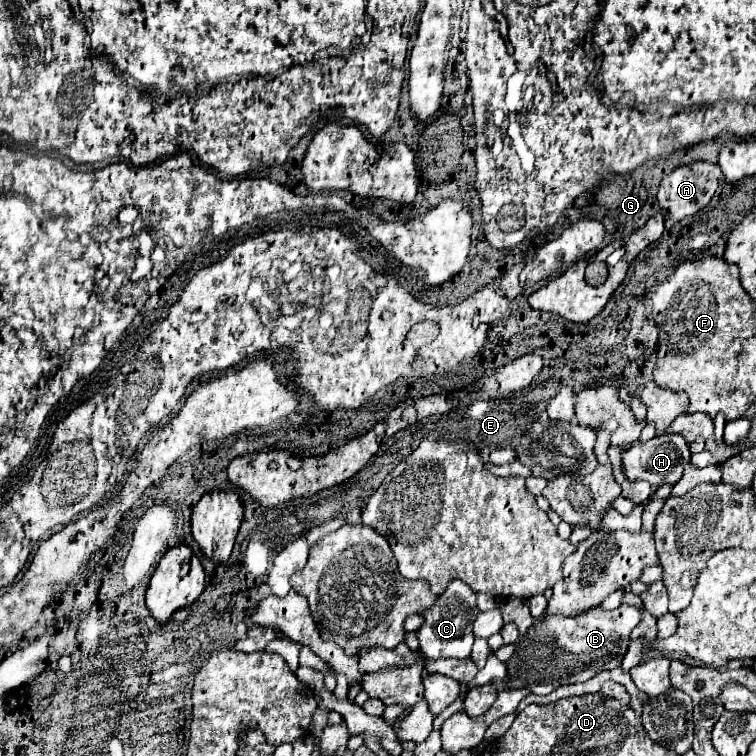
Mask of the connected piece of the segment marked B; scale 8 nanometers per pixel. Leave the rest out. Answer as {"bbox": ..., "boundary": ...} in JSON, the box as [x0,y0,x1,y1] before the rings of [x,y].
{"bbox":[507,605,641,695],"boundary":[[[621,605],[613,611],[587,611],[577,617],[555,615],[555,619],[535,619],[529,633],[515,645],[513,657],[507,661],[509,689],[529,687],[537,695],[547,695],[559,685],[579,683],[593,677],[597,671],[615,669],[621,665],[629,647],[629,633],[641,621],[637,607]]]}

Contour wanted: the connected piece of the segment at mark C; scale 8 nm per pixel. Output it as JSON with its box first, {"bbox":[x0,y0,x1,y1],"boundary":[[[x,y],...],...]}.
{"bbox":[417,581,477,659],"boundary":[[[453,581],[449,585],[447,591],[443,591],[441,597],[437,597],[437,603],[431,611],[425,611],[425,623],[421,625],[421,629],[417,631],[419,635],[419,643],[421,643],[421,651],[429,651],[429,659],[467,659],[471,655],[471,647],[473,647],[473,633],[471,633],[471,621],[477,615],[477,607],[475,607],[475,599],[477,595],[461,581]]]}

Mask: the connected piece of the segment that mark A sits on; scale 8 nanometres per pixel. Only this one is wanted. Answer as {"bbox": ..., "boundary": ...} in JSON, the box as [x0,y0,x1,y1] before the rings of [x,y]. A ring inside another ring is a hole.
{"bbox":[657,161,721,229],"boundary":[[[703,161],[685,165],[685,167],[677,167],[673,173],[669,173],[661,181],[659,191],[657,191],[657,201],[659,201],[661,209],[665,211],[665,227],[671,229],[675,223],[699,213],[711,201],[719,179],[721,179],[719,167],[713,163],[703,163]]]}

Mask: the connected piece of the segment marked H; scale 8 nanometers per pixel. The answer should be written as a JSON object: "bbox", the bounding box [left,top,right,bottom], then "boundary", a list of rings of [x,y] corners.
{"bbox":[621,433,691,487],"boundary":[[[679,433],[653,437],[647,443],[635,443],[633,447],[625,449],[621,457],[623,457],[623,469],[627,473],[627,479],[631,479],[631,481],[643,479],[643,481],[649,481],[653,487],[677,485],[681,481],[685,469],[691,465],[689,445],[683,439],[683,435],[679,435]]]}

